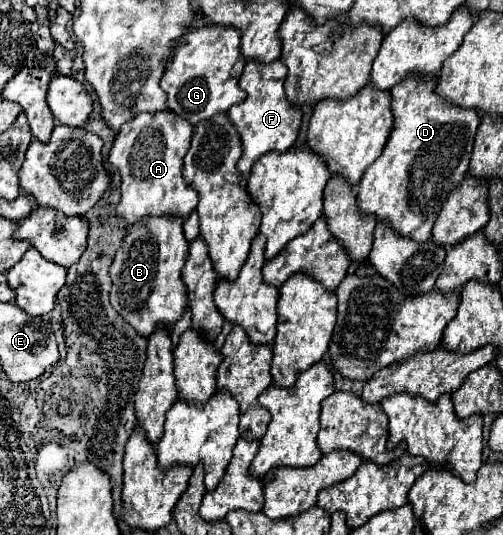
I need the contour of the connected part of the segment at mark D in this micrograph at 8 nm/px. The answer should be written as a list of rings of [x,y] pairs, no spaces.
[[[407,77],[391,89],[393,129],[379,159],[365,171],[357,207],[363,215],[373,215],[377,223],[387,223],[399,235],[413,241],[429,241],[435,217],[451,189],[463,183],[469,169],[471,149],[479,117],[471,109],[459,109],[435,95],[437,81]]]

